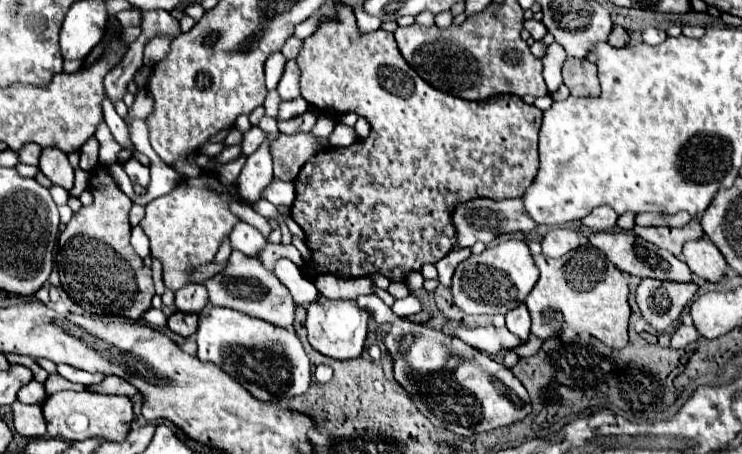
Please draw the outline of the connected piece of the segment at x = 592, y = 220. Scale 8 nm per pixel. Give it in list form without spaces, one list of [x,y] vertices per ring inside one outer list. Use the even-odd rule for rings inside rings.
[[[598,206],[594,212],[582,218],[582,224],[586,224],[588,228],[596,228],[596,230],[612,230],[616,226],[616,220],[618,220],[618,214],[614,214],[610,206]]]

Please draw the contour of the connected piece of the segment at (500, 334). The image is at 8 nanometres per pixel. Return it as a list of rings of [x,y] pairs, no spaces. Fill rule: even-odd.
[[[488,326],[488,328],[454,328],[454,336],[464,340],[466,344],[470,344],[476,350],[488,352],[488,354],[496,354],[500,350],[512,350],[516,346],[520,346],[520,338],[514,338],[514,334],[510,334],[510,330],[504,328],[496,328],[496,326]]]

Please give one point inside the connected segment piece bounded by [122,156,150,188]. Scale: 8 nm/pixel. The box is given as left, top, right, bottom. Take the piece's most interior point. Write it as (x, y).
(139, 174)

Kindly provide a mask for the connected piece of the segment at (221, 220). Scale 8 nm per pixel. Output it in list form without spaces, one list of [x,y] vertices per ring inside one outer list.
[[[202,172],[198,178],[184,178],[170,194],[160,196],[156,200],[152,200],[146,206],[146,216],[140,222],[144,234],[150,238],[150,252],[152,256],[158,256],[162,260],[164,266],[164,284],[166,288],[170,288],[172,292],[176,292],[178,288],[182,288],[184,284],[188,284],[188,270],[200,266],[200,264],[208,264],[212,262],[214,254],[218,252],[222,240],[226,236],[230,236],[232,228],[240,222],[238,216],[230,210],[232,202],[242,202],[240,194],[238,194],[238,186],[236,184],[222,184],[220,178],[214,172]]]

